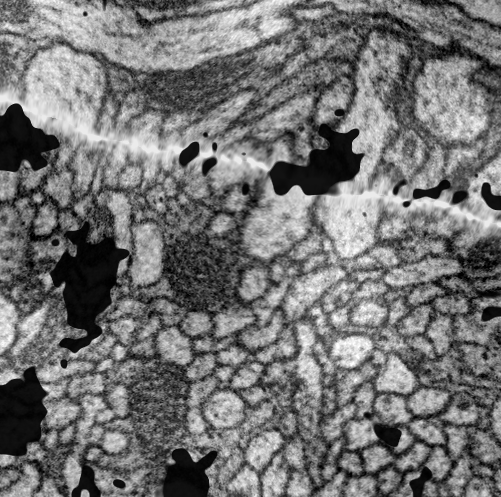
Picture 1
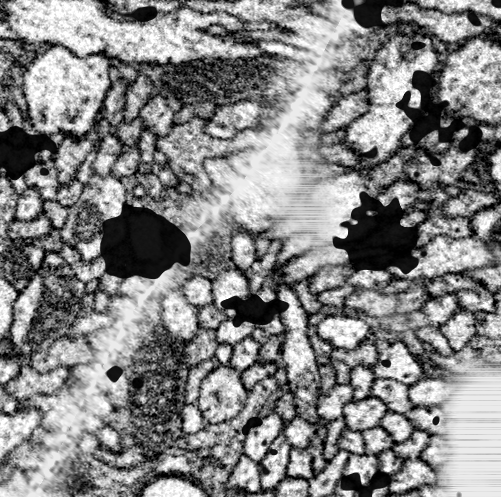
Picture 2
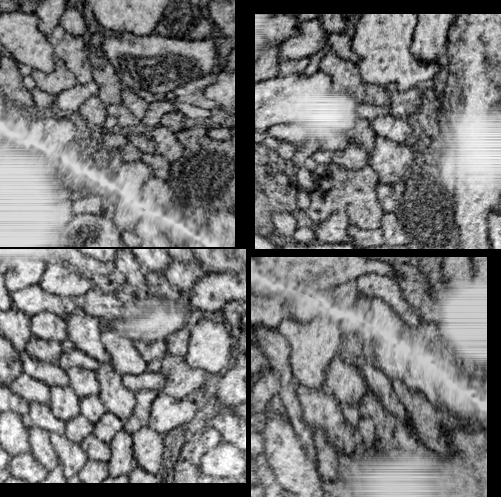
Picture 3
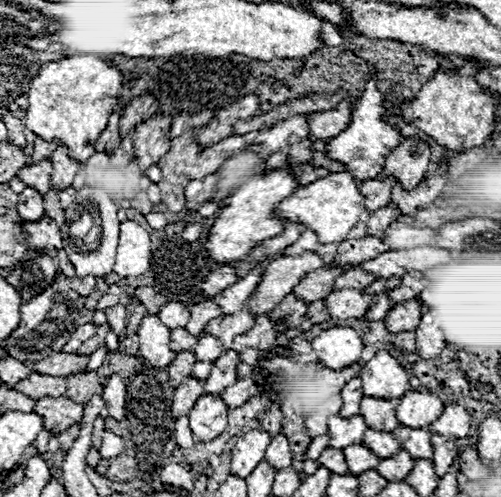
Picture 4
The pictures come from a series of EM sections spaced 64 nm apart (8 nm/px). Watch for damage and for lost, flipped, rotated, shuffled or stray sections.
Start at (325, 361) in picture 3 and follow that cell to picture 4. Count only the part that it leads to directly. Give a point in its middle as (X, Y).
(333, 206)

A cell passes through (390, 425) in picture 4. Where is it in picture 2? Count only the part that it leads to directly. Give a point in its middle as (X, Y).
(394, 393)

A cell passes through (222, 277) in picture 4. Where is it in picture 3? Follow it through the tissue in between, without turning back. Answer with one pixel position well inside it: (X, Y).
(229, 228)

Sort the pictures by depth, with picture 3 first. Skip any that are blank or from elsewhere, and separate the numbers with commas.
3, 2, 1, 4

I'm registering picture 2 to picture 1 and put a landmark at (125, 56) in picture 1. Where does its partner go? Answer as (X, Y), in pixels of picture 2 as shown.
(127, 53)

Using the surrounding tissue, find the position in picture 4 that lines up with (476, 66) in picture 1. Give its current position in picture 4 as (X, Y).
(491, 68)

